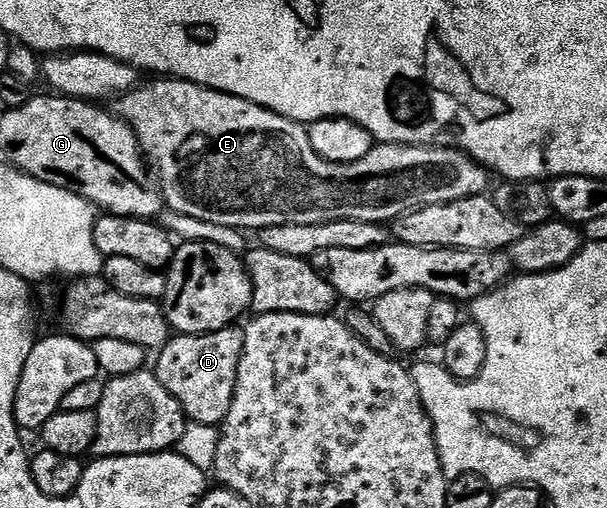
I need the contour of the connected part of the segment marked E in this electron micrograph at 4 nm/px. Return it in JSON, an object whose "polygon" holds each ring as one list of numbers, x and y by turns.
{"polygon":[[158,77,153,81,155,83,143,82,133,91,117,96,116,114,119,119,123,119,134,130,134,136,138,138,138,145,142,149,149,170,158,184,159,191,162,192,162,202,175,215,196,217,200,221,208,221,212,225,236,227,245,229,247,232,255,231,255,233,261,233,267,227,324,225,328,221,372,221,386,225,409,211,415,211,428,205,444,205,452,201,467,199,473,195,483,194,487,190,485,187,491,186,491,176,486,168,481,167,471,155,465,155,463,151,458,151,455,147,405,147,403,143,384,143,375,145,372,153,368,153,368,157,360,157,360,161,340,165,332,161,324,161,324,157,320,157,316,153,316,149,312,149,312,141,308,141,308,130,303,124,296,123,293,119,283,115,277,115,275,111,270,111,267,107,261,107,252,101,229,95,223,91,214,91,210,87,202,87,199,83,189,83,187,79]]}

